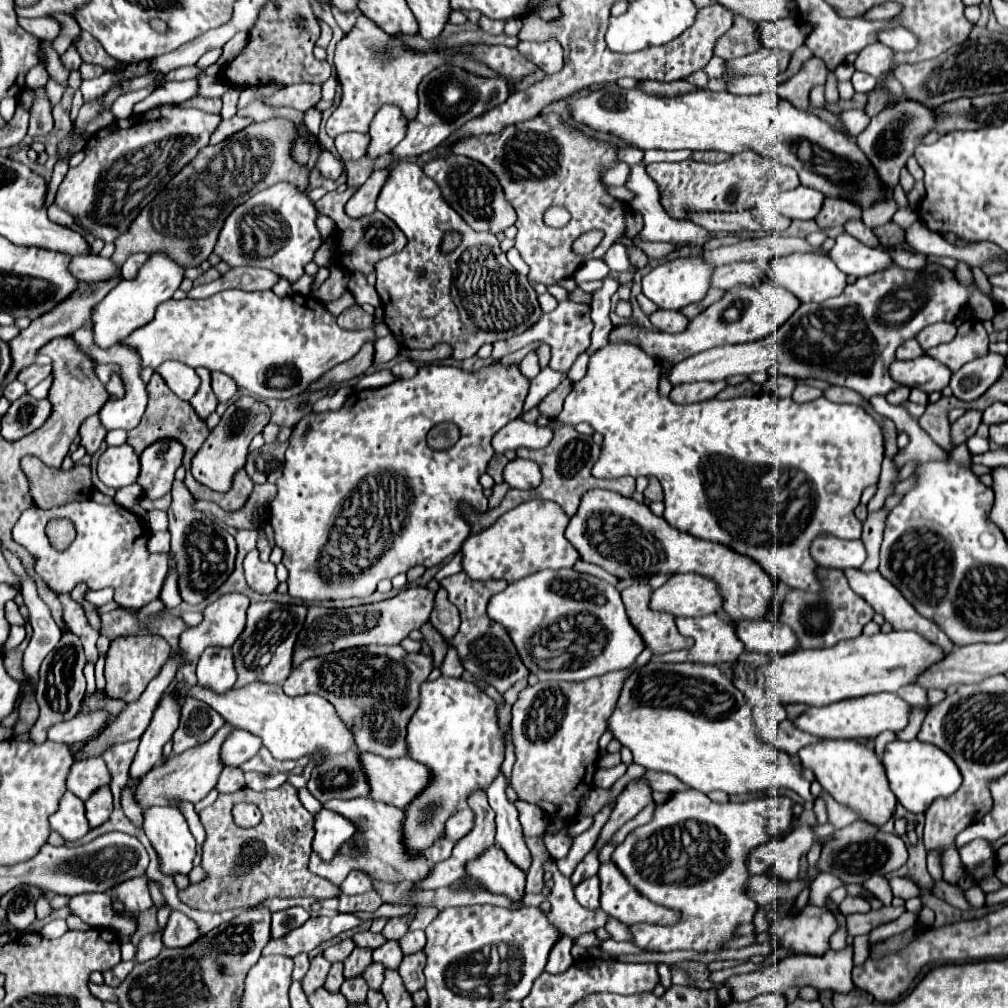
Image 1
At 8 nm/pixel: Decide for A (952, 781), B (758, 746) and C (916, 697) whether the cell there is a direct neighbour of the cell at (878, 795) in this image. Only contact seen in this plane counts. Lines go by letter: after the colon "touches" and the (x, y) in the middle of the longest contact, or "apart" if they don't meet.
A: touches (887, 780)
B: touches (801, 762)
C: apart

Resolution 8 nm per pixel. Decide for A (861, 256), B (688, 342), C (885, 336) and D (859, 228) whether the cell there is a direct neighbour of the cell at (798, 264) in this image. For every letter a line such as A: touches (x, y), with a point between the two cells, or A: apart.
A: touches (836, 265)
B: touches (790, 292)
C: touches (826, 299)
D: apart

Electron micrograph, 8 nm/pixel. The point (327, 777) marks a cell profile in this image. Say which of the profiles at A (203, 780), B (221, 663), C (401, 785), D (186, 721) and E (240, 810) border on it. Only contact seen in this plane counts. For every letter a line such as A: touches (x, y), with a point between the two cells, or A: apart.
A: touches (230, 723)
B: touches (213, 691)
C: touches (365, 773)
D: touches (206, 704)
E: apart

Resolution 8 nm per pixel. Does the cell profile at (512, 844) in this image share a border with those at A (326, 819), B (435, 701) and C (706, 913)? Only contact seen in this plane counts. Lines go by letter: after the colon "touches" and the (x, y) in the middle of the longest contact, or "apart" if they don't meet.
A: apart
B: touches (492, 779)
C: apart

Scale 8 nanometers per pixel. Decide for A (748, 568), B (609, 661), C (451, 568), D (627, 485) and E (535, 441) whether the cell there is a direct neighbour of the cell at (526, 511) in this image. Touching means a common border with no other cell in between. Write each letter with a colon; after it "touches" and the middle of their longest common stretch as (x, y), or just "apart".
A: touches (568, 540)
B: touches (537, 572)
C: touches (460, 561)
D: touches (523, 502)
E: apart

